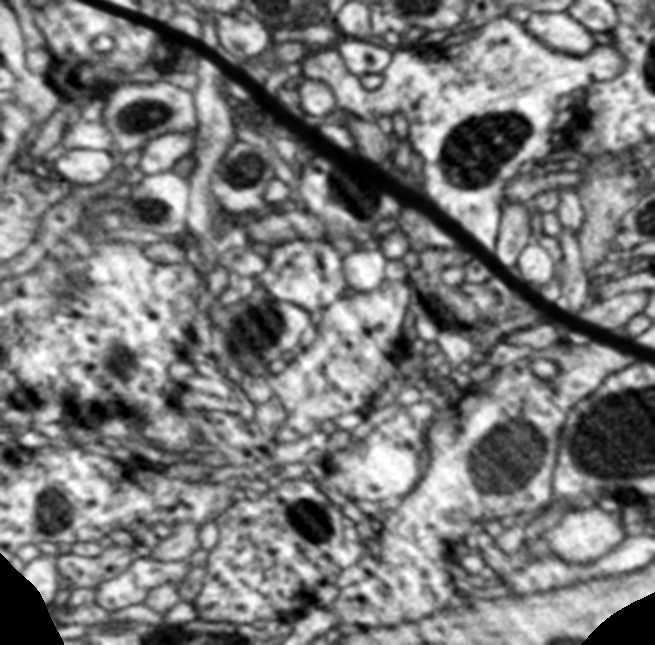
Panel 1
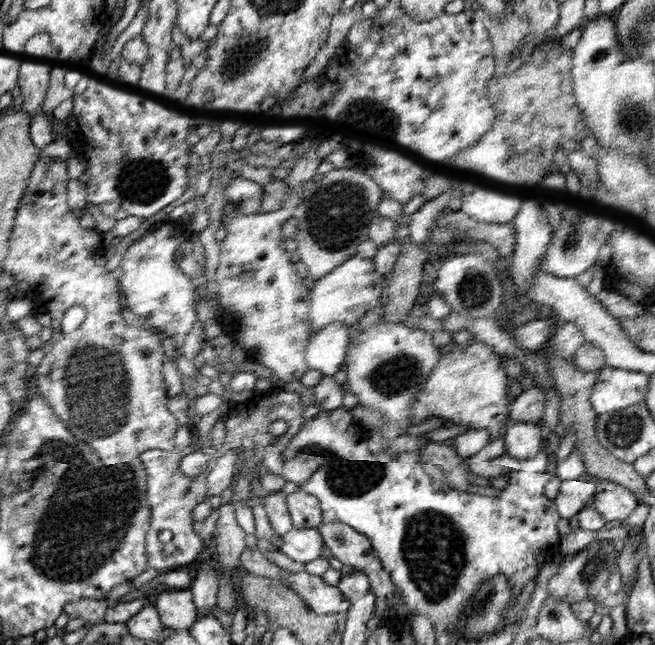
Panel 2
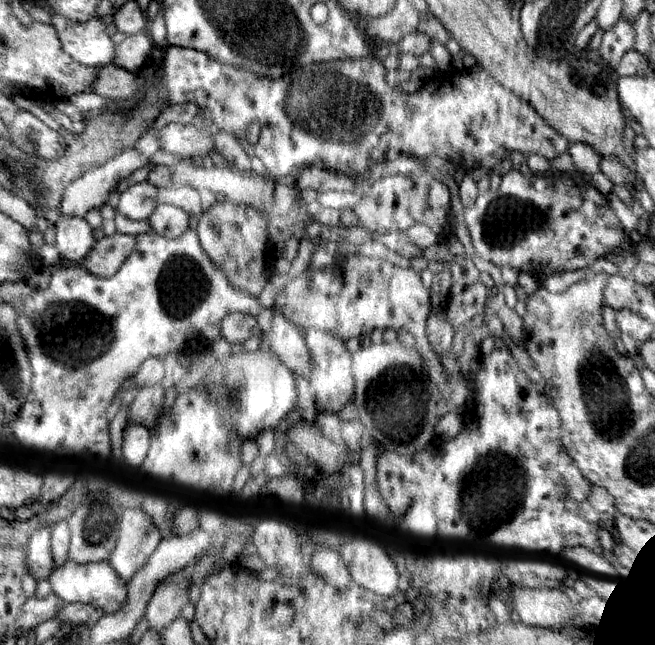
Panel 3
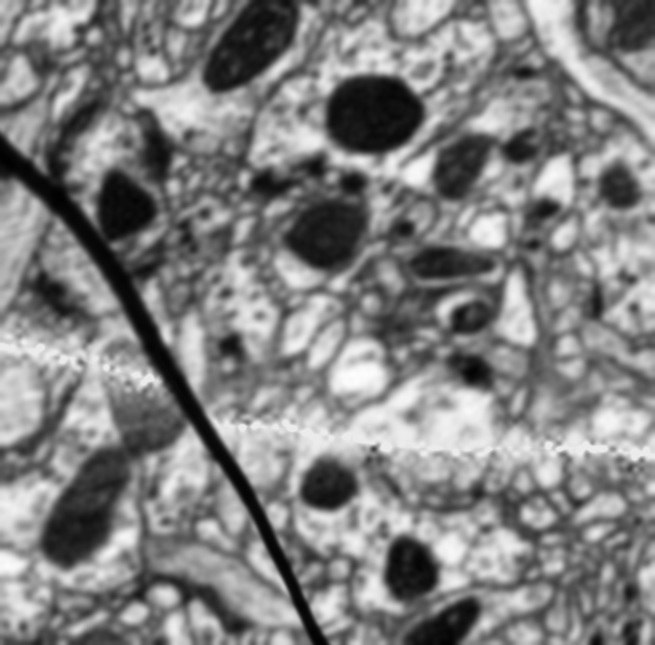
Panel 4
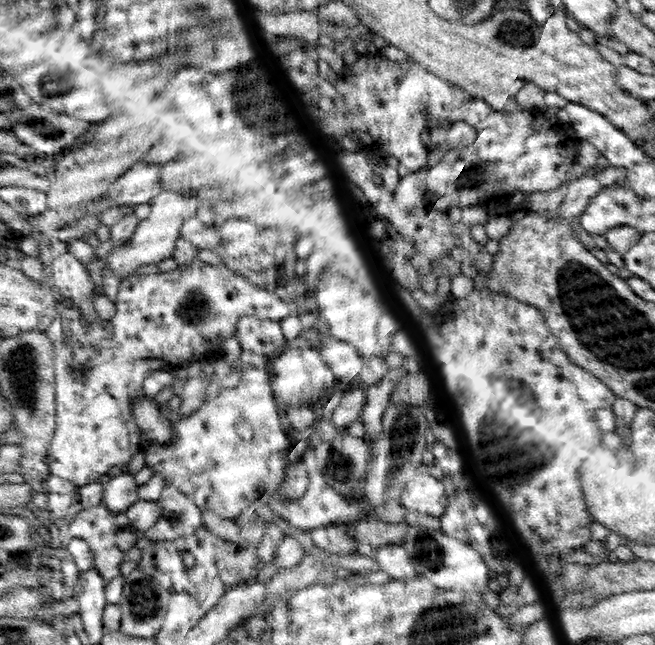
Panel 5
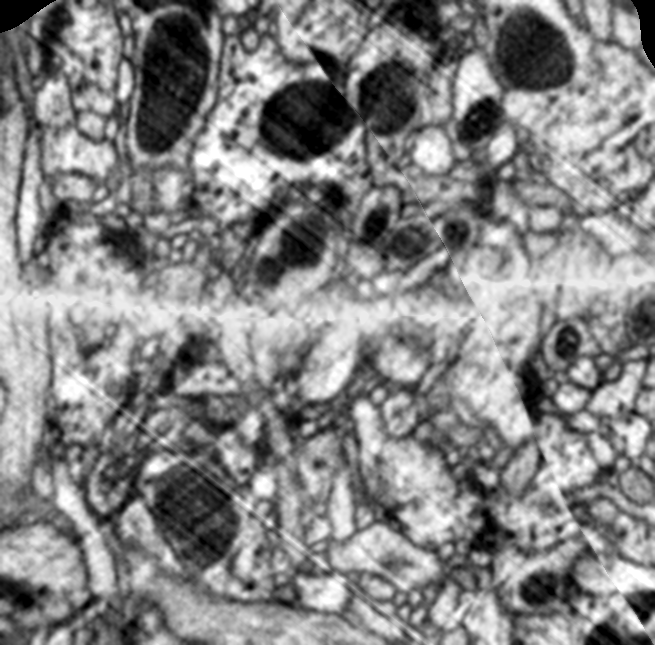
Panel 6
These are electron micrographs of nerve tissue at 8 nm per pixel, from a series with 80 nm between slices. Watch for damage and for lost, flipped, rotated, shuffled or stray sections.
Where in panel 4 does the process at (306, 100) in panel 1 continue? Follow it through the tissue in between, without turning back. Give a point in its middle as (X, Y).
(550, 472)

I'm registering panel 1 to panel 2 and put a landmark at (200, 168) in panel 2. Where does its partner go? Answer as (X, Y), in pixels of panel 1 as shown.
(273, 477)

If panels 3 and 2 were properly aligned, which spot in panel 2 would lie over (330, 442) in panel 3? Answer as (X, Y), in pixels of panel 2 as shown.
(395, 261)

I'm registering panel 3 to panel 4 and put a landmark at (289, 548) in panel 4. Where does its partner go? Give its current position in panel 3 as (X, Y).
(141, 222)

